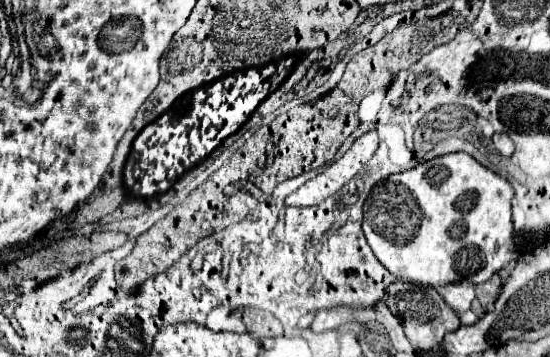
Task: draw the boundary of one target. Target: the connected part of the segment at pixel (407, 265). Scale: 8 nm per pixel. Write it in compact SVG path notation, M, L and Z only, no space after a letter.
M441 155L379 181L365 201L363 233L381 265L401 281L431 287L463 279L471 283L483 283L515 257L511 221L513 195L515 191L507 179L489 171L471 155Z

